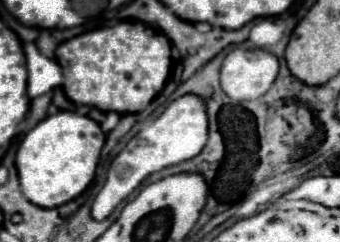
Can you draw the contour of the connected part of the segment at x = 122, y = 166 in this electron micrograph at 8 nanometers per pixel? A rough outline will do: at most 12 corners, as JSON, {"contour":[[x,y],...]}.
{"contour":[[187,94],[111,162],[91,216],[105,220],[147,176],[195,158],[207,114]]}

